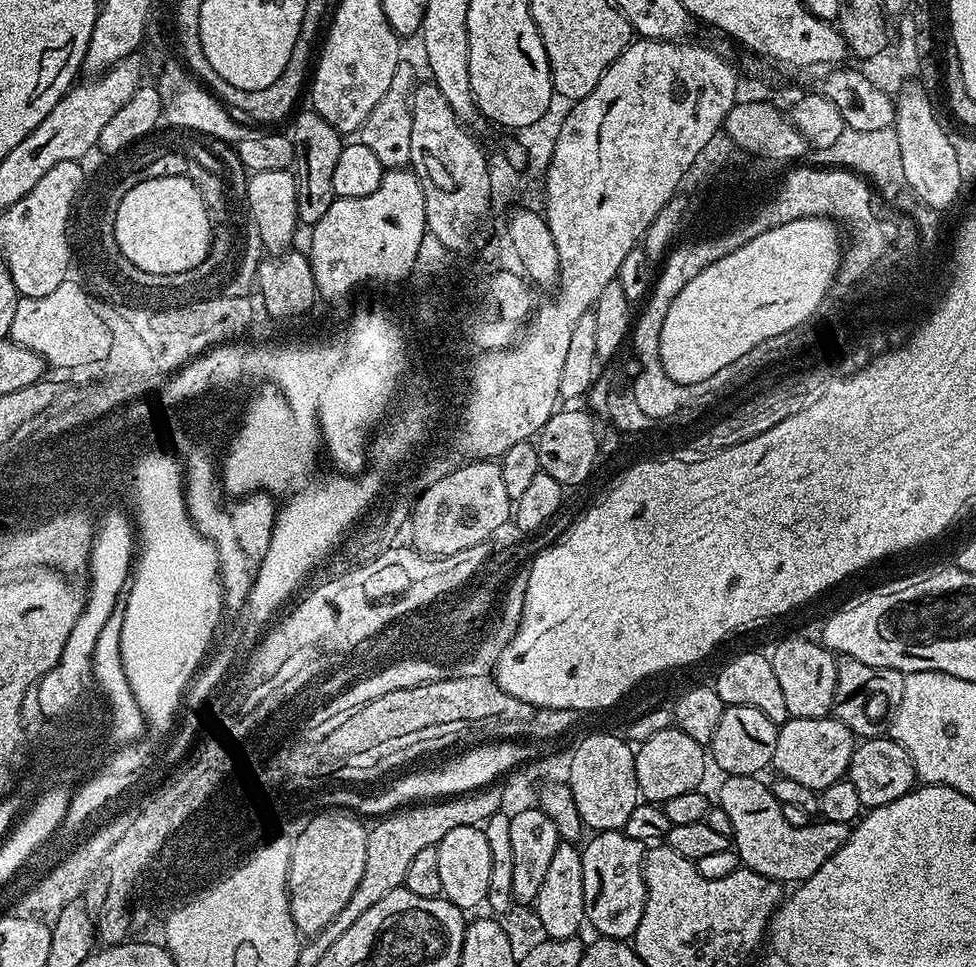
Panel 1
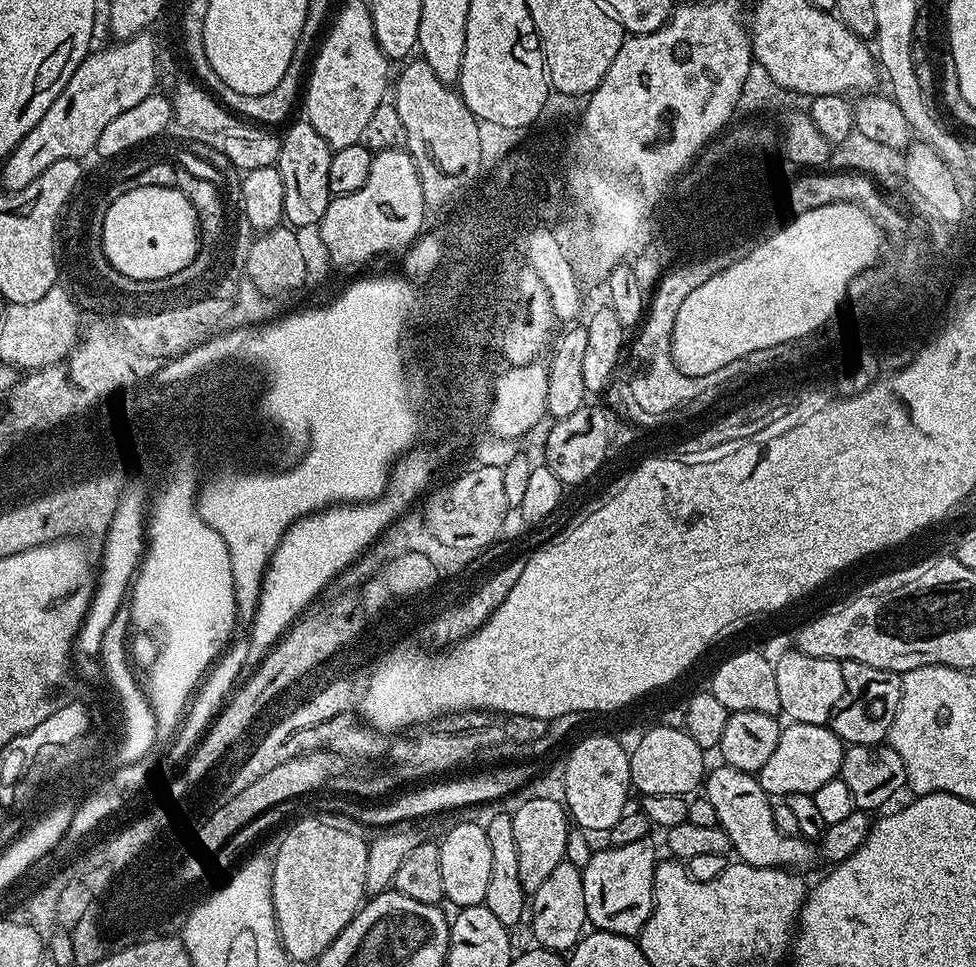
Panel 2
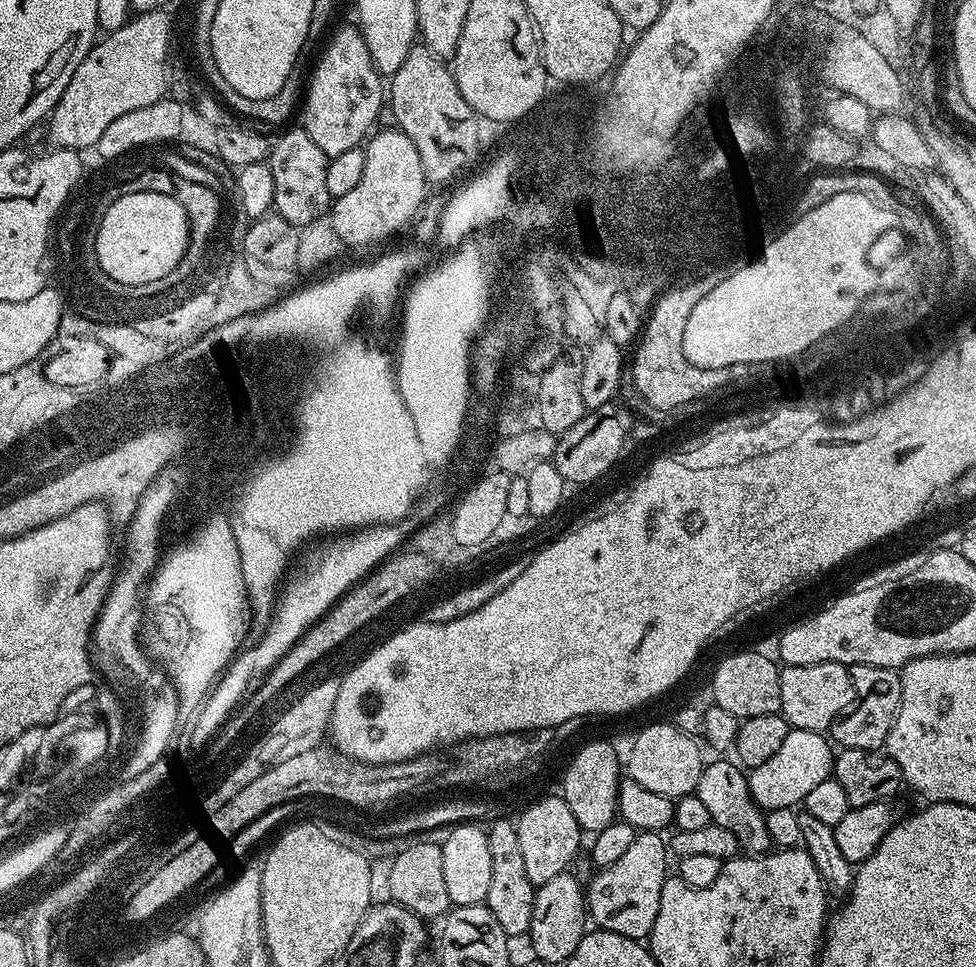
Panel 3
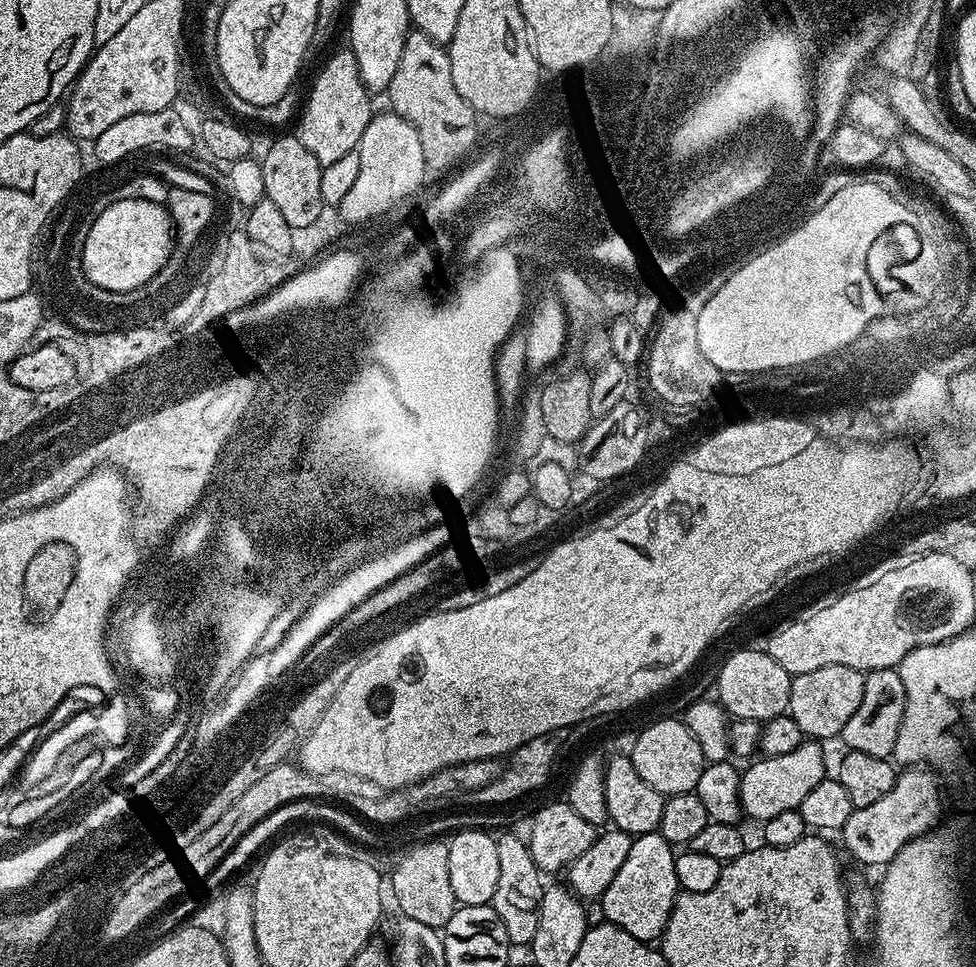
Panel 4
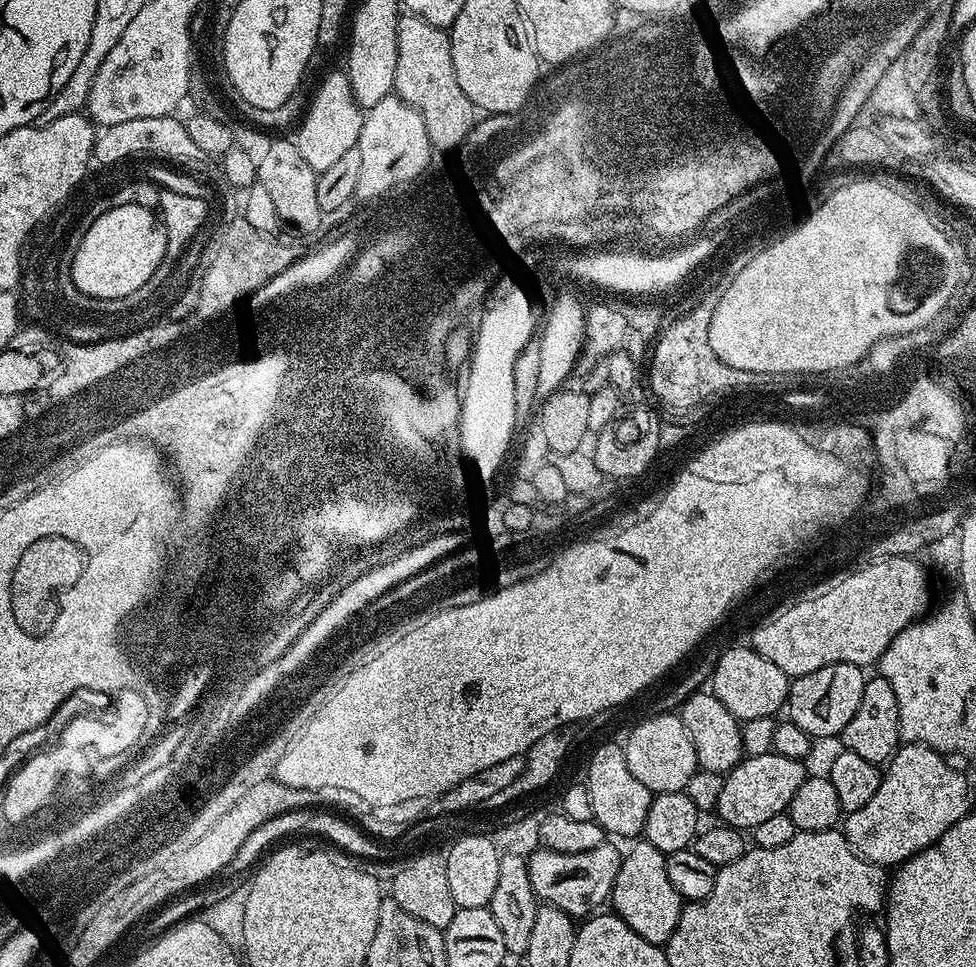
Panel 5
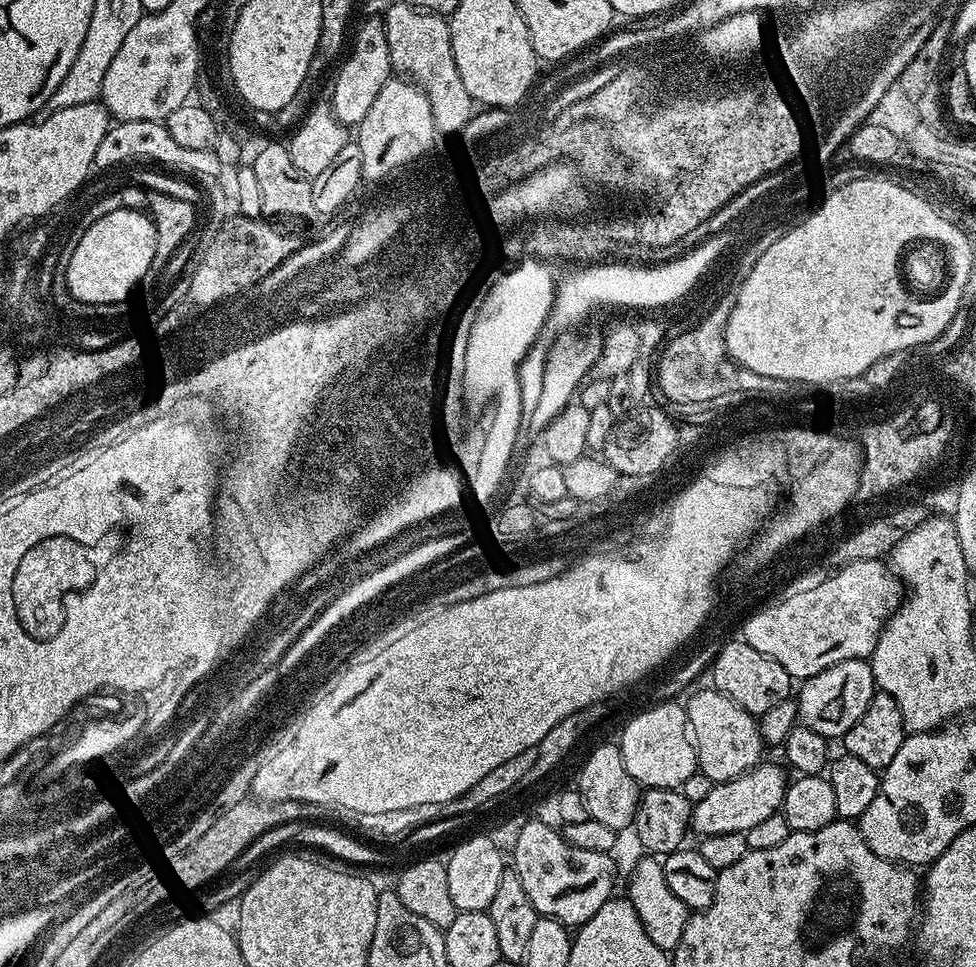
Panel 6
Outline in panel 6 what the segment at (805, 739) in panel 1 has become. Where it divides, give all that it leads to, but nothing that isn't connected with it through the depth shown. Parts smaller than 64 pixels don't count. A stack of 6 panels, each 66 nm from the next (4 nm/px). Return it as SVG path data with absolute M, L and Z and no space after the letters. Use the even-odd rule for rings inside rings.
M761 762L738 778L727 780L725 784L713 783L710 794L692 805L691 831L697 832L697 837L700 838L710 834L746 833L750 826L781 811L784 792L790 783L789 777L784 777L785 769L781 768L776 764Z

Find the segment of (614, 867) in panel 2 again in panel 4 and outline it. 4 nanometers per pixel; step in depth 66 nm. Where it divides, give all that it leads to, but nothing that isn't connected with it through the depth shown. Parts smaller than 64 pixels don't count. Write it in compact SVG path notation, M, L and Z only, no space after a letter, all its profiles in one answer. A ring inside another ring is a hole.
M659 831L635 837L629 846L626 860L598 897L600 908L604 911L603 919L639 940L659 941L672 913L673 902L681 891L678 874L674 874L675 861L673 845L668 844Z

